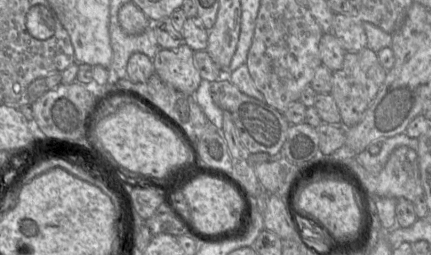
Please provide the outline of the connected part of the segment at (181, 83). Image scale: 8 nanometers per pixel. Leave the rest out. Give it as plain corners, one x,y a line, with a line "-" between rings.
186,43
173,49
160,49
152,59
155,73
175,89
186,94
194,94
202,80
194,63
194,52

